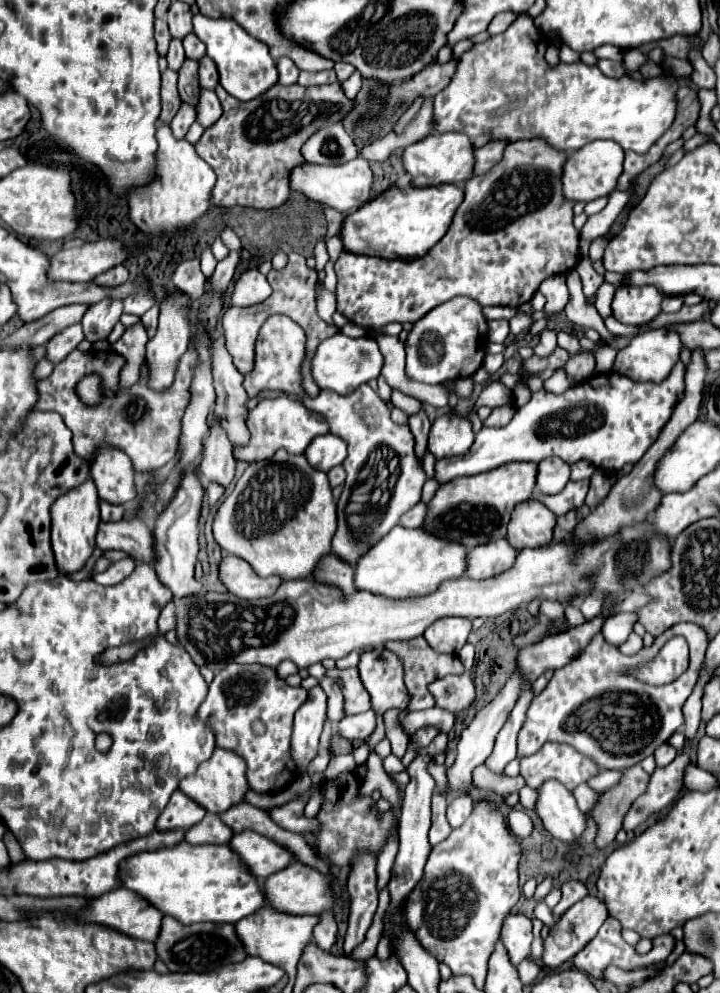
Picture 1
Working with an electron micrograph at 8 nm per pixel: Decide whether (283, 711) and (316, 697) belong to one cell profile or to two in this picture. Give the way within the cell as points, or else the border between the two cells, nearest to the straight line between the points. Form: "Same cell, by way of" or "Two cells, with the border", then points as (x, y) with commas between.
Two cells, with the border (301, 774), (291, 752), (291, 736), (293, 733), (294, 715), (302, 706), (302, 703), (306, 701), (307, 690)

